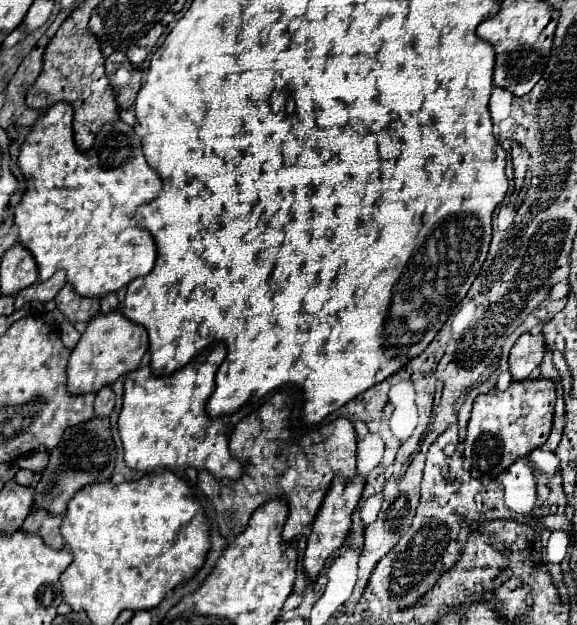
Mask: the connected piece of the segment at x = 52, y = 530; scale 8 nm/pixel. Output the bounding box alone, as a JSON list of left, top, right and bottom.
[38,515,64,549]

